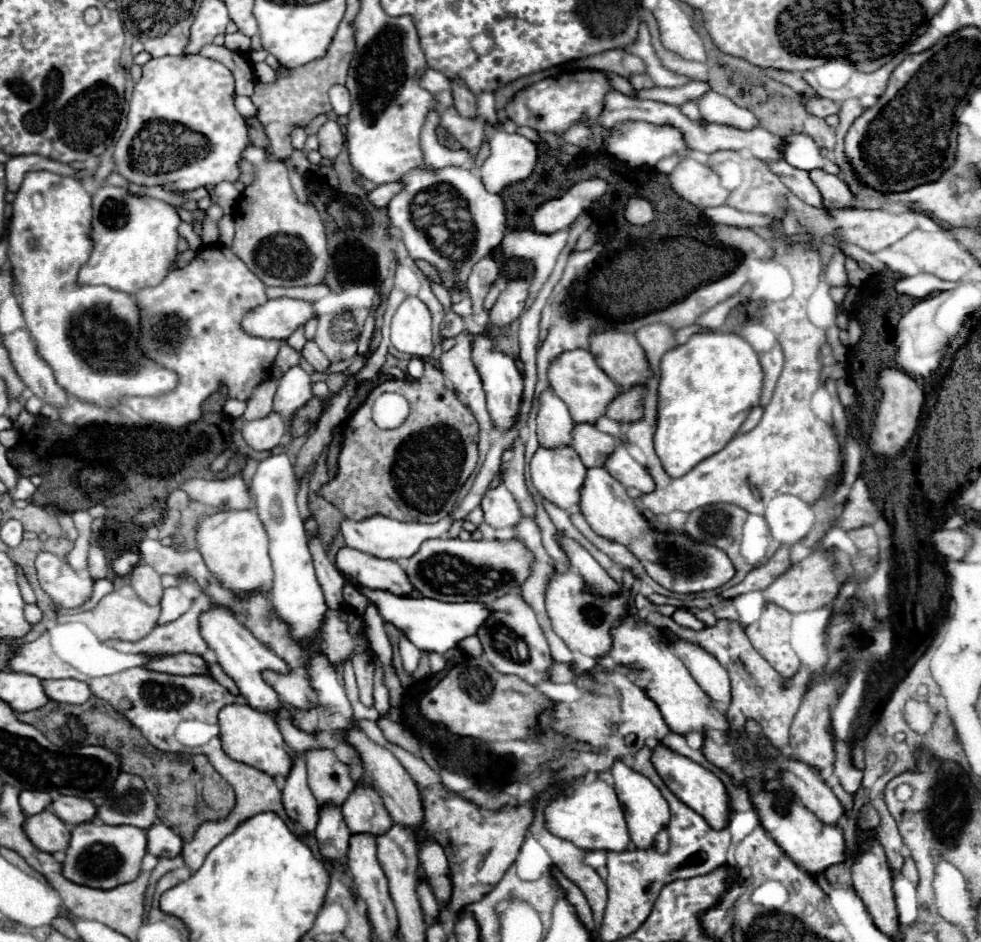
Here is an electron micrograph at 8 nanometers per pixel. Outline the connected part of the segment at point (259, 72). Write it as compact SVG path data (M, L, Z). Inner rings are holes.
M256 63L254 65L254 75L260 83L274 83L276 81L276 71L268 63Z

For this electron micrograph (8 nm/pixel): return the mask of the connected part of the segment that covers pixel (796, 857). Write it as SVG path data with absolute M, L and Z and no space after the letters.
M760 791L752 797L752 803L760 815L762 827L772 835L772 839L778 843L778 847L804 871L808 873L812 879L820 877L826 873L826 869L830 869L832 865L844 863L846 861L846 841L842 835L840 827L830 827L818 821L818 817L804 809L804 805L800 805L798 801L792 801L788 815L778 815L772 807L772 793L768 791Z

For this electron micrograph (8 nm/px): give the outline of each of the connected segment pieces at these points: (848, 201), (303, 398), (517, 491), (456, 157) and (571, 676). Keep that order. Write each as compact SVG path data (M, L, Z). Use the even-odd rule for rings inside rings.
M814 169L814 171L810 171L810 177L812 177L814 185L820 189L822 197L824 197L824 205L828 209L848 209L856 203L854 193L838 175L828 175L820 169Z
M292 367L278 381L278 391L274 397L274 411L284 421L290 423L296 411L302 409L312 397L314 395L312 395L310 375L302 371L300 367Z
M518 437L514 445L502 455L502 469L504 469L504 485L510 489L514 499L524 505L532 503L532 495L524 483L524 441Z
M438 111L428 115L428 121L422 127L420 133L420 149L422 149L422 167L424 169L442 169L442 167L466 167L468 165L468 151L450 151L446 149L438 137Z
M554 663L550 669L550 677L554 683L572 683L576 679L576 673L572 669L572 665L566 663Z

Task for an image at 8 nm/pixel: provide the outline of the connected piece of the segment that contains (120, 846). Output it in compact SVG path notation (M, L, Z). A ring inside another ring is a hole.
M90 821L84 825L76 825L72 829L72 841L66 849L64 861L64 877L94 889L112 889L124 883L130 883L138 877L142 857L146 855L146 835L142 829L130 825L106 825L102 821Z

